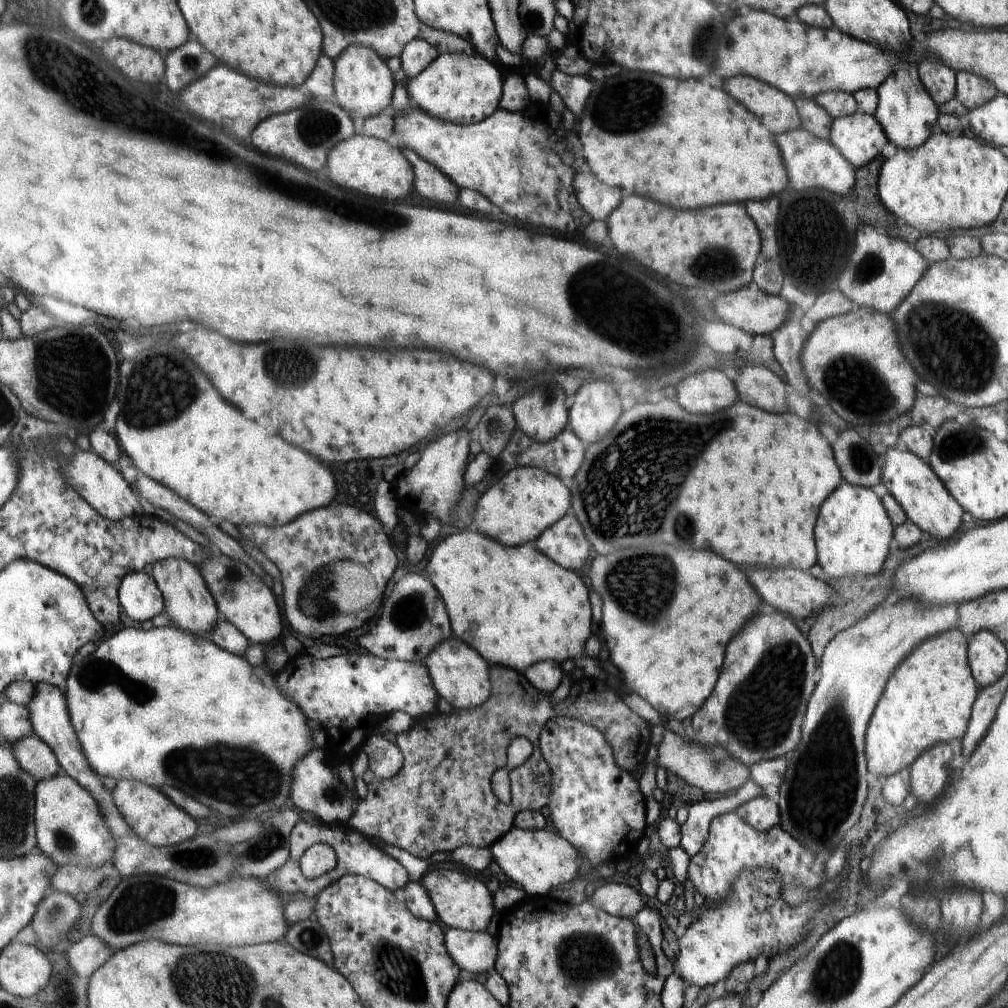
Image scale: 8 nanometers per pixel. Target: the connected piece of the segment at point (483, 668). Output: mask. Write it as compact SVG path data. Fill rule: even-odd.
M454 636L439 642L424 660L428 666L435 689L450 706L456 709L471 709L483 705L491 696L490 664L472 646Z

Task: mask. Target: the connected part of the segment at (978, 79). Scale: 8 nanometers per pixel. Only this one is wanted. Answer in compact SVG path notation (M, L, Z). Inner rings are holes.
M970 71L955 72L955 97L969 110L984 106L1000 94L986 77Z

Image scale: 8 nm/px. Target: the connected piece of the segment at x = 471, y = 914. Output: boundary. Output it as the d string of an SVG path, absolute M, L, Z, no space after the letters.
M437 868L426 873L421 879L421 883L430 895L430 900L434 905L438 920L444 922L448 928L460 929L463 931L485 931L488 926L490 916L494 914L492 898L488 888L470 876L464 876L460 872Z

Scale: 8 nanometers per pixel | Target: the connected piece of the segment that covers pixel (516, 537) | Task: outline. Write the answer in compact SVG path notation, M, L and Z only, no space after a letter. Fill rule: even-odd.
M518 467L494 482L479 498L474 523L478 531L491 536L504 546L520 546L533 542L571 507L567 482L538 467Z

